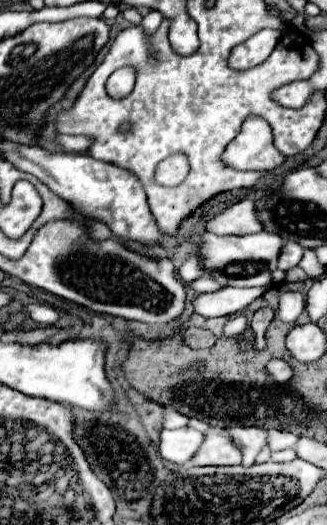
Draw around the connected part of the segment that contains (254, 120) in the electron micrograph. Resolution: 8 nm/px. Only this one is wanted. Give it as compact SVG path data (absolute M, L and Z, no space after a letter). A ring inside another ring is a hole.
M246 117L242 131L222 153L222 163L236 171L266 171L284 161L284 155L274 147L272 127L262 117Z

